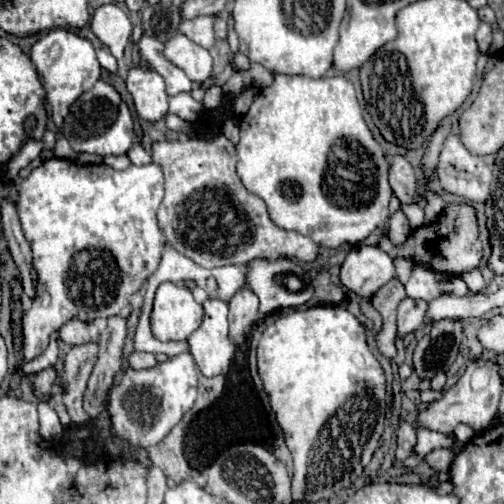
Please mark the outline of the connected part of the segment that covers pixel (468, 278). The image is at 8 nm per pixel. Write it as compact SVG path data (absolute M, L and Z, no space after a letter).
M478 270L466 272L466 274L462 276L462 280L468 284L468 288L470 288L472 292L480 292L480 290L486 288L486 282L484 282L484 278L482 278L482 274L480 274Z

